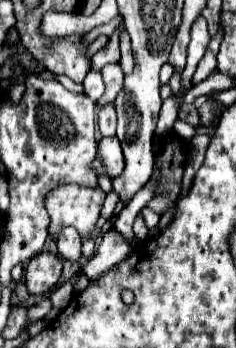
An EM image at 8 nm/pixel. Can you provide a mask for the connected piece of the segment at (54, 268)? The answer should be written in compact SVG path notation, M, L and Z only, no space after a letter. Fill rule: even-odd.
M40 252L26 266L26 288L30 296L48 294L62 274L62 260L56 254Z

